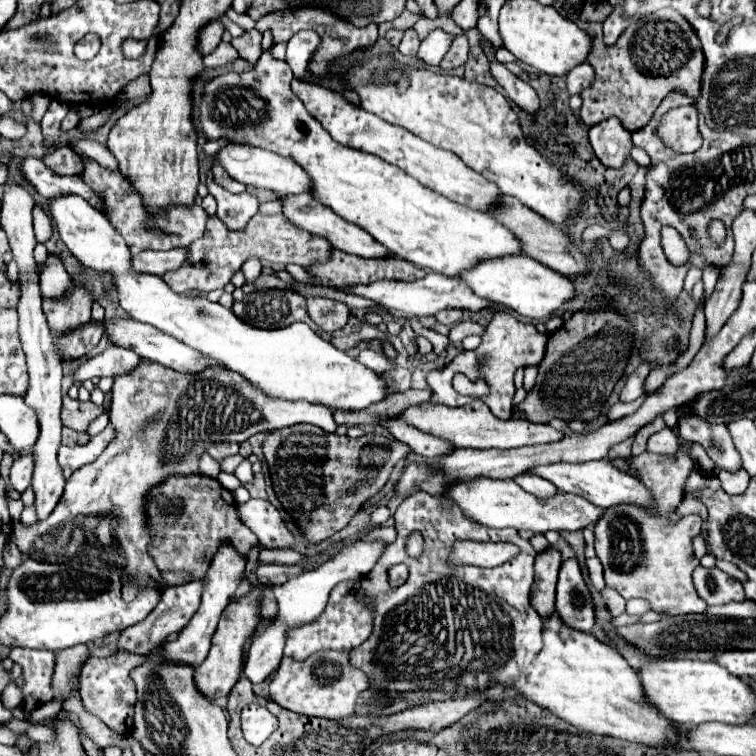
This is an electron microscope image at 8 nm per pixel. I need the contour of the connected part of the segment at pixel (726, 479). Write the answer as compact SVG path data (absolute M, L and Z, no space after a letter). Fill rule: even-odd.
M746 470L736 472L734 476L730 476L730 472L718 472L718 478L720 478L722 490L726 494L742 494L748 488L748 482L750 482L750 476L748 476Z

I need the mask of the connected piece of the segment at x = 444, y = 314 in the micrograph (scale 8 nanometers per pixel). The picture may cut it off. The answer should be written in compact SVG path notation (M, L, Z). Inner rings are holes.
M442 310L442 312L434 314L434 318L436 318L440 324L452 326L452 324L456 324L456 322L462 320L462 312L458 312L458 310Z

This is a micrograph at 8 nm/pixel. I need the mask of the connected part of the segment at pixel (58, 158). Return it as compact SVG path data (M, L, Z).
M62 146L54 152L48 152L42 158L43 162L46 162L52 170L56 170L58 174L70 174L70 176L76 176L84 170L84 164L82 164L82 158L68 146Z

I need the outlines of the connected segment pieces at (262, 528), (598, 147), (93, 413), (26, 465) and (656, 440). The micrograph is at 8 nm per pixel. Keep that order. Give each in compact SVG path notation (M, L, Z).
M250 498L248 502L238 502L240 520L258 536L264 548L288 548L294 538L292 532L284 526L280 512L268 500Z
M618 120L590 126L588 136L598 160L610 168L620 168L632 150L630 132L626 132Z
M66 396L62 402L62 426L76 432L84 432L98 414L102 414L102 406L96 406L92 402L72 400L70 396Z
M24 454L18 460L14 460L14 464L10 468L10 488L14 488L16 492L22 494L30 486L32 470L34 470L34 460L30 454Z
M670 428L660 430L658 434L654 434L654 436L648 440L648 452L670 456L670 454L676 454L677 450L678 438L674 436L674 432L672 432Z

